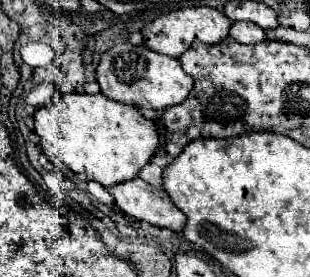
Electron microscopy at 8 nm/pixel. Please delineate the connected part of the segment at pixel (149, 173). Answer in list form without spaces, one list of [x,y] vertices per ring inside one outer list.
[[[147,164],[147,166],[141,170],[139,178],[143,178],[145,182],[149,182],[149,184],[155,186],[155,188],[163,188],[163,168],[161,168],[161,166]]]

